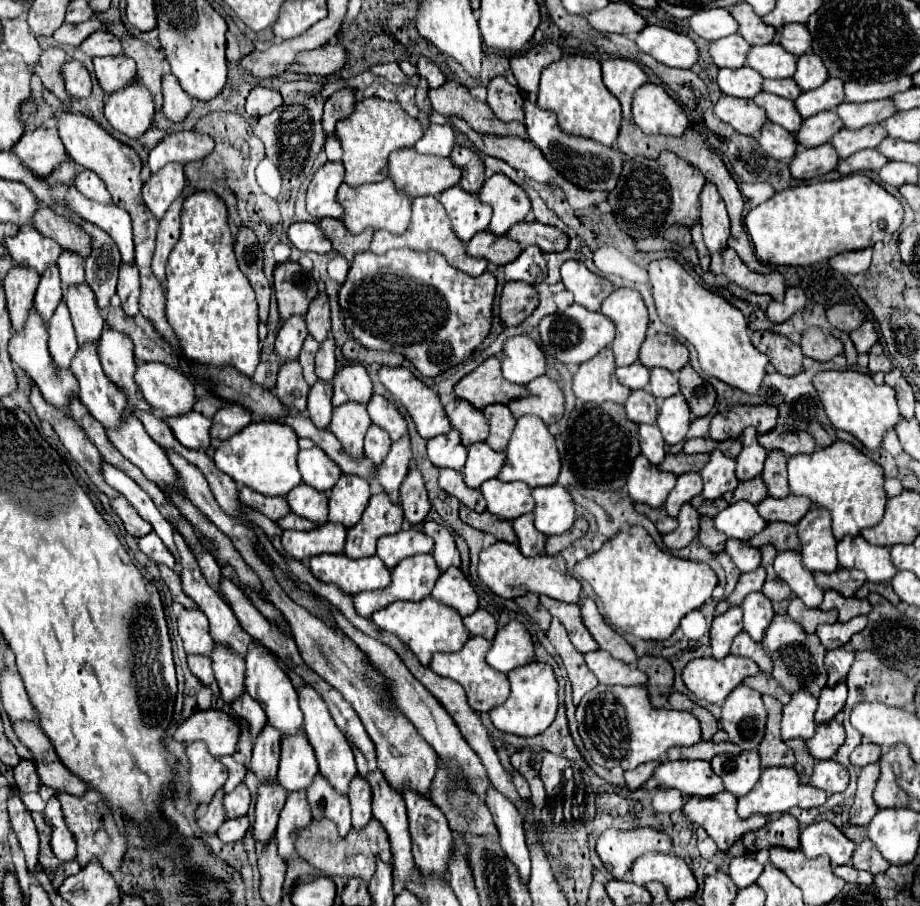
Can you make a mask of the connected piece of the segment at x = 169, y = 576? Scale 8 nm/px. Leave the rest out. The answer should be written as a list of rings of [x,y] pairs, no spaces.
[[[158,566],[160,568],[160,576],[162,576],[162,580],[166,582],[166,586],[170,588],[170,594],[172,594],[172,600],[174,602],[180,602],[184,608],[196,608],[196,604],[194,604],[194,600],[190,600],[184,592],[182,592],[182,582],[180,582],[180,576],[178,576],[178,572],[174,572],[172,568],[168,568],[168,566]]]

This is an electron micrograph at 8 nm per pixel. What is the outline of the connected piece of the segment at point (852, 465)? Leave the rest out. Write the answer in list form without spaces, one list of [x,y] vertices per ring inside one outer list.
[[[842,440],[808,456],[790,456],[788,486],[794,496],[806,496],[812,504],[830,512],[832,534],[838,542],[844,536],[858,536],[862,528],[874,526],[884,516],[886,494],[882,468],[852,444]]]

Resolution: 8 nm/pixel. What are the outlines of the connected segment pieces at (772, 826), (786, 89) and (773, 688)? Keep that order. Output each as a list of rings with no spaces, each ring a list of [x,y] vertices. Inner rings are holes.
[[[780,814],[776,822],[766,824],[762,834],[762,848],[770,846],[784,846],[784,848],[798,848],[798,822],[788,814]]]
[[[784,78],[784,80],[764,80],[762,84],[764,92],[772,92],[776,96],[782,96],[786,100],[796,100],[800,96],[800,88],[798,84],[794,84],[792,78]]]
[[[760,672],[760,674],[744,680],[744,684],[750,686],[750,688],[754,688],[754,690],[758,690],[760,694],[770,694],[770,696],[774,696],[780,704],[788,704],[788,702],[790,702],[790,694],[782,692],[782,688],[772,680],[770,674],[762,674],[762,672]]]

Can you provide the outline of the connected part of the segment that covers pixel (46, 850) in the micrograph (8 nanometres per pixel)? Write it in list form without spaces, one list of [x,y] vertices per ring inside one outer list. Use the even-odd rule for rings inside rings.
[[[32,812],[32,818],[36,822],[38,836],[40,836],[40,856],[38,856],[38,862],[40,862],[42,870],[46,872],[46,876],[52,880],[54,888],[58,888],[62,884],[62,880],[68,878],[70,874],[76,874],[80,870],[80,866],[76,864],[76,860],[72,860],[72,862],[56,860],[54,852],[50,850],[50,828],[48,828],[48,824],[44,820],[44,814],[42,812]]]

